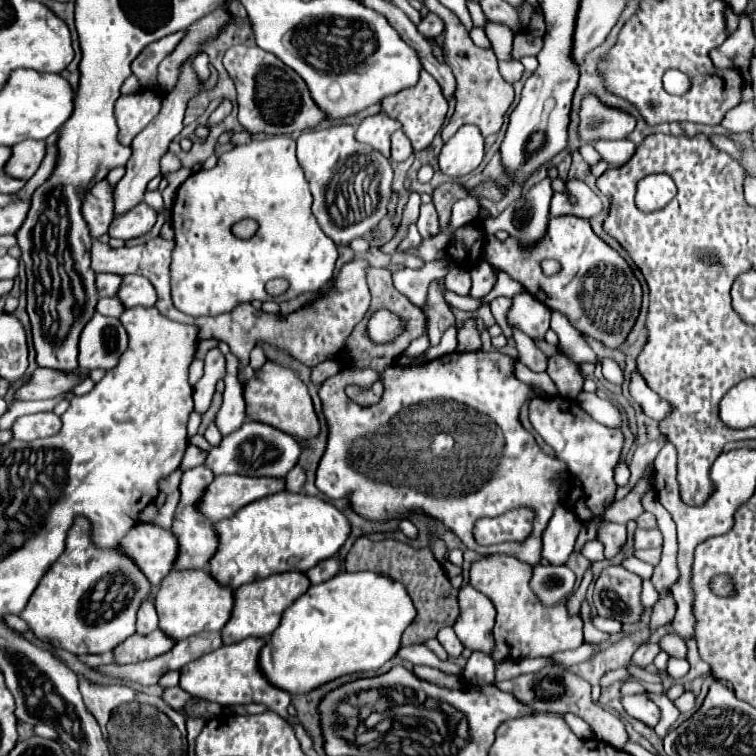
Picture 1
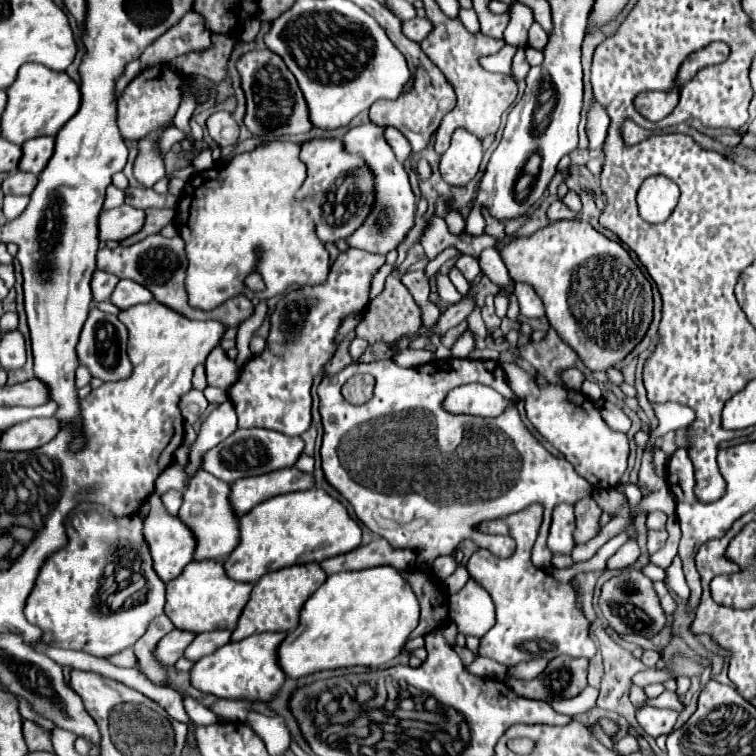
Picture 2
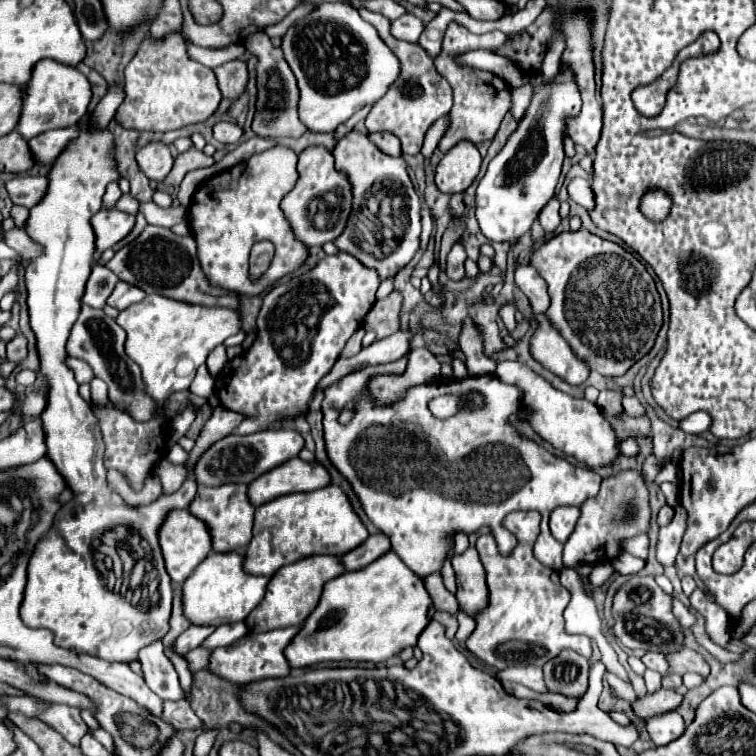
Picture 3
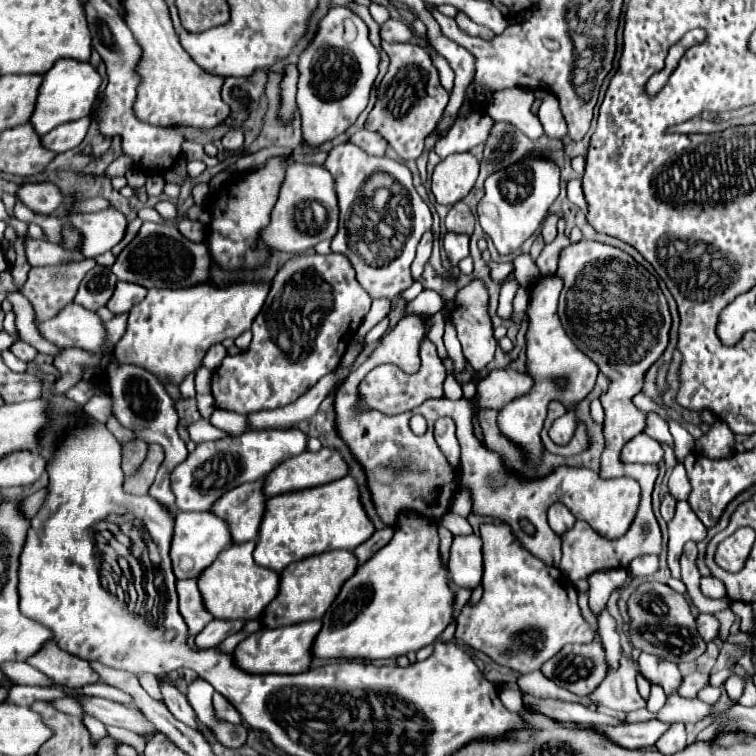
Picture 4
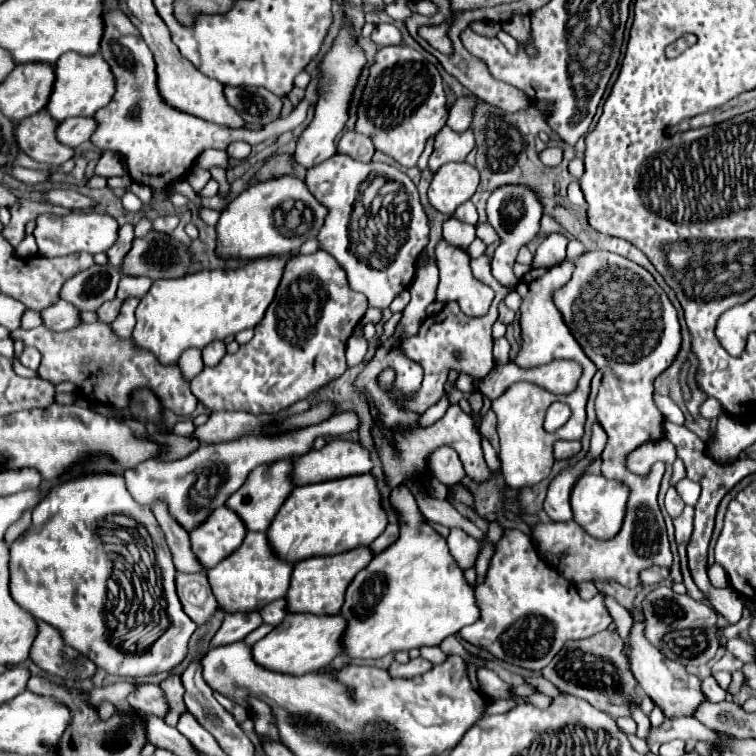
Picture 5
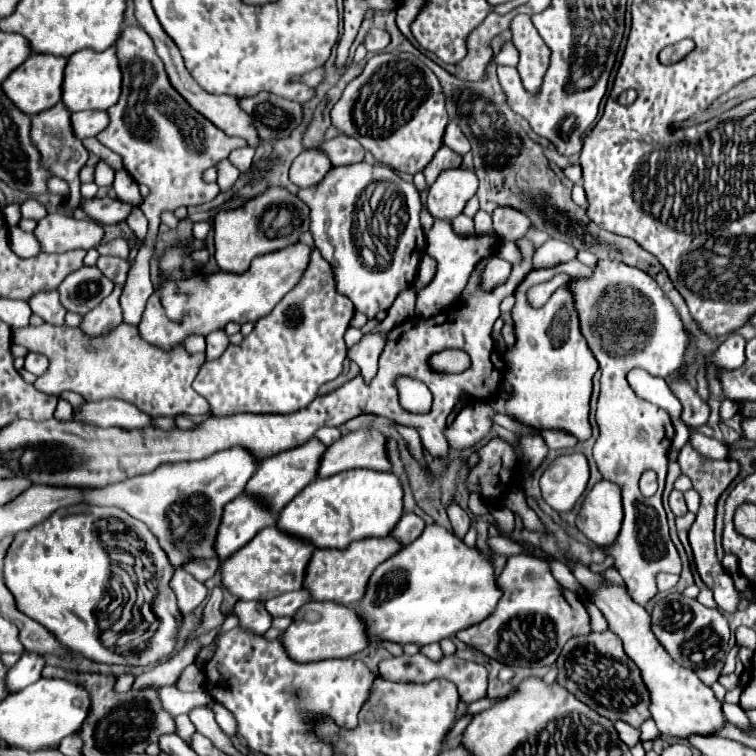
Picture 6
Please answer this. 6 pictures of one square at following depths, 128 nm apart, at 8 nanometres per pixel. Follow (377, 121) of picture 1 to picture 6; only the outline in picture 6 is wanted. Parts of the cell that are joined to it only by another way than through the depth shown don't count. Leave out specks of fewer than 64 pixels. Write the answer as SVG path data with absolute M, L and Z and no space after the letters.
M358 162L330 168L328 176L320 184L301 189L296 195L308 204L309 230L312 232L314 246L332 266L336 290L352 300L356 312L366 314L368 320L376 320L378 312L388 310L396 296L414 284L418 264L426 252L426 236L420 226L422 202L418 190L414 188L414 184L402 180L388 166L372 166L366 162Z

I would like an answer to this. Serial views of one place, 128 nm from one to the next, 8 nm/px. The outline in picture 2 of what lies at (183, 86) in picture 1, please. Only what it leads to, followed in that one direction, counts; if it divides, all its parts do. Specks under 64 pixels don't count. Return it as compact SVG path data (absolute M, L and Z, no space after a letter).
M162 130L152 132L152 136L146 136L146 138L142 138L138 142L140 154L138 154L136 162L134 162L134 176L146 188L152 188L160 178L166 176L164 160L156 152L156 140L158 140L160 134L162 134Z

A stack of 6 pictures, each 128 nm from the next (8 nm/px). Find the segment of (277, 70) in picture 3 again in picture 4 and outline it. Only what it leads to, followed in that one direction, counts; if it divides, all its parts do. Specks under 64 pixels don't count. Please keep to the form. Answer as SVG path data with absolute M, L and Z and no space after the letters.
M288 66L286 76L282 80L282 116L288 122L296 110L296 84L298 84L298 68Z

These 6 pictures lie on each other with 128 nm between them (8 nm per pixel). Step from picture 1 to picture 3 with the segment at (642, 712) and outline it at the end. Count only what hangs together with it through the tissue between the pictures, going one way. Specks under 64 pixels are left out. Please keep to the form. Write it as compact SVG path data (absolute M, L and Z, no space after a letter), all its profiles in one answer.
M666 712L662 716L654 716L654 718L646 720L646 730L650 734L650 740L656 746L666 746L672 740L680 738L684 734L686 726L678 712Z

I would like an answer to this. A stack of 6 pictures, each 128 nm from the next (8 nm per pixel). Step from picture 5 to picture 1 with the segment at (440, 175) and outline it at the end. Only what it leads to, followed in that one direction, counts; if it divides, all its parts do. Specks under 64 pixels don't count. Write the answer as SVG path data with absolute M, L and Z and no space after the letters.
M460 126L458 132L442 146L440 170L450 176L466 176L474 172L484 158L484 136L476 126Z

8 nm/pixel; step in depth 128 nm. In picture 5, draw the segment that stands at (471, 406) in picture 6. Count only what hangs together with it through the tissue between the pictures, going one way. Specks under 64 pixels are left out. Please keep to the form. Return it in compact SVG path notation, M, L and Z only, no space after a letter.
M454 404L454 406L450 406L446 410L444 420L438 420L436 424L432 424L428 428L412 428L406 434L398 434L394 430L396 446L400 450L400 456L396 456L392 444L382 438L382 432L378 428L374 430L374 436L376 436L376 446L380 450L380 458L382 458L382 464L384 464L384 470L388 474L388 482L390 482L392 488L400 486L400 480L404 480L404 472L418 472L418 474L422 474L426 470L428 456L438 446L450 446L450 448L454 448L458 452L458 456L460 456L466 475L472 480L480 483L486 479L484 478L484 474L482 474L482 435L474 425L473 418L468 416L458 404Z

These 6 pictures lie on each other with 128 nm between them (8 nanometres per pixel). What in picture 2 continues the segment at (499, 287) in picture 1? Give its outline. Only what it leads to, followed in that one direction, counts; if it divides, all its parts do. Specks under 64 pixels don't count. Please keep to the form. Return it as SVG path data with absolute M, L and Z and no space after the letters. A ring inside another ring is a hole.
M486 248L482 252L482 256L480 256L480 268L500 288L504 288L510 282L510 274L508 274L508 270L506 270L502 258L500 258L500 252L496 248ZM468 328L464 334L462 334L453 347L451 353L454 358L467 358L471 351L476 347L475 336L473 332Z

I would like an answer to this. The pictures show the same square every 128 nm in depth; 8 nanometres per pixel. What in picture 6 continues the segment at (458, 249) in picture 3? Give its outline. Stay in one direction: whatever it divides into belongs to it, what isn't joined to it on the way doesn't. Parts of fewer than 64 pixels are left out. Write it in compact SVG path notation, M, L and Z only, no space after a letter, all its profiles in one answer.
M464 214L456 216L456 218L452 220L452 224L454 224L454 230L456 230L458 234L472 234L472 232L474 232L472 220L470 220L468 216L464 216Z

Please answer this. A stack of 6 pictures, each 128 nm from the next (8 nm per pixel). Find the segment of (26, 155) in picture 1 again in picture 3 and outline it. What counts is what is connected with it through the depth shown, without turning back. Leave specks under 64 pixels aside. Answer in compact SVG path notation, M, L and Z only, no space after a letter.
M80 124L60 130L48 130L40 136L34 136L28 144L38 164L52 164L78 134L80 134Z

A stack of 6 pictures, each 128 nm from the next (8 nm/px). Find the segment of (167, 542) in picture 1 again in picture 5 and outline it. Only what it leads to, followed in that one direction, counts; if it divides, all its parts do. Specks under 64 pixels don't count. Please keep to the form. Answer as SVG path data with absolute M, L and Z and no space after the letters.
M222 506L212 512L204 526L196 528L196 532L190 532L192 550L196 550L196 556L200 556L208 568L214 568L220 560L240 548L246 532L248 530L242 518L228 506Z

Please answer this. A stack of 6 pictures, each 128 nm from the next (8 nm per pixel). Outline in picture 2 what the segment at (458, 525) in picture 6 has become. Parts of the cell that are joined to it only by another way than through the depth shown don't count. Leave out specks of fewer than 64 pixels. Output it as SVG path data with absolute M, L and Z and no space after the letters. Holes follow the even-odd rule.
M440 556L433 562L432 570L439 579L447 578L451 575L460 564L458 564L451 556ZM468 578L464 588L448 598L448 616L464 636L480 638L494 624L494 604L482 586Z

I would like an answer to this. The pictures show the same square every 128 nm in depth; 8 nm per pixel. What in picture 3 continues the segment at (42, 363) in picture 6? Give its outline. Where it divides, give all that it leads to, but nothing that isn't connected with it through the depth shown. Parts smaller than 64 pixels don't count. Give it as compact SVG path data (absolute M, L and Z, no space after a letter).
M16 334L10 342L8 342L8 360L20 362L24 360L28 354L28 340L22 334Z

